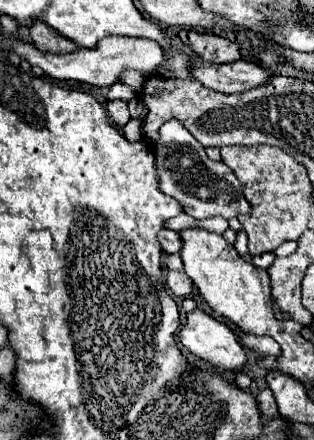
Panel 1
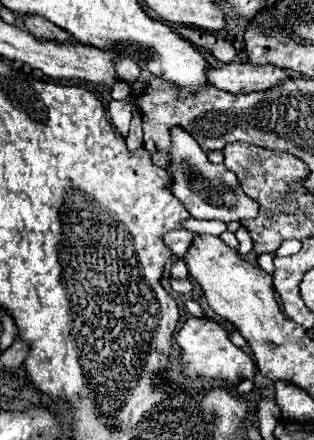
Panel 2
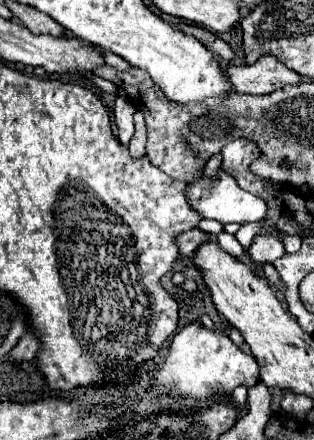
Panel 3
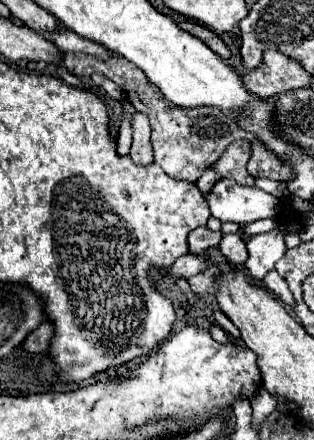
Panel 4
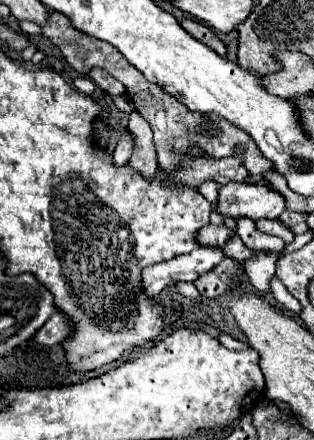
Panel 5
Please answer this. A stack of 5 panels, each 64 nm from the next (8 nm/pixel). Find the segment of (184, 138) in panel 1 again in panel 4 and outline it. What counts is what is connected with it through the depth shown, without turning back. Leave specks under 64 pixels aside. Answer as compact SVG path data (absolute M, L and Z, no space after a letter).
M218 180L208 194L204 194L204 200L208 202L210 216L218 218L220 222L236 222L236 224L250 224L254 220L262 218L276 218L276 196L260 190L260 188L248 188L240 186L234 180Z

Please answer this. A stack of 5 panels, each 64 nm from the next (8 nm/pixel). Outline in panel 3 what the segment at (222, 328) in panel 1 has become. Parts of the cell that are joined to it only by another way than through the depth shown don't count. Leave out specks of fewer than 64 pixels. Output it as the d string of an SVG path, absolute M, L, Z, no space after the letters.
M186 324L176 336L170 346L168 358L156 366L154 370L154 390L164 392L164 394L178 394L178 396L188 396L198 400L200 404L206 404L210 400L210 394L230 394L236 386L244 384L252 388L258 382L258 364L252 354L246 354L242 348L238 348L220 328L208 330L202 324Z

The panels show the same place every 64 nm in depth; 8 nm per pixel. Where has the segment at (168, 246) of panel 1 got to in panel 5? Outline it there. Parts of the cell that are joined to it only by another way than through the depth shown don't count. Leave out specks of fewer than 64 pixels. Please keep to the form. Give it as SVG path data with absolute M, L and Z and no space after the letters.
M208 224L208 226L204 226L204 228L200 228L196 232L196 242L200 246L222 248L232 234L234 232L230 232L230 228L226 228L226 226L212 226L212 224Z

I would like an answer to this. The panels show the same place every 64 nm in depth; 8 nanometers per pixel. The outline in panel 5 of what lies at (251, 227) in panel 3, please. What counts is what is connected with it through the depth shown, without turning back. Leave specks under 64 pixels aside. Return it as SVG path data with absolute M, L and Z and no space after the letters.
M258 220L256 222L256 230L258 232L266 232L266 234L276 234L280 236L286 244L290 244L294 240L294 234L280 222L280 220Z

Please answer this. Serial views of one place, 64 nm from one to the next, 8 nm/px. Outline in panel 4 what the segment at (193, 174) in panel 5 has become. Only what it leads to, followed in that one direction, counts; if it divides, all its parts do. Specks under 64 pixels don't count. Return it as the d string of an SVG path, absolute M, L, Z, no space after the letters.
M234 140L222 158L216 162L218 178L234 178L242 186L254 186L254 178L246 172L246 162L250 158L250 144L248 140Z

